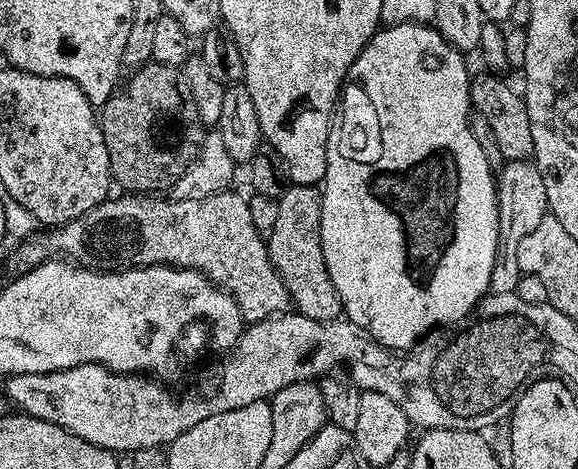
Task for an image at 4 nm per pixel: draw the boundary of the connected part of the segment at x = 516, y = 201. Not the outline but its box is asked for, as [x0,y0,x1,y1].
[490,160,549,294]

